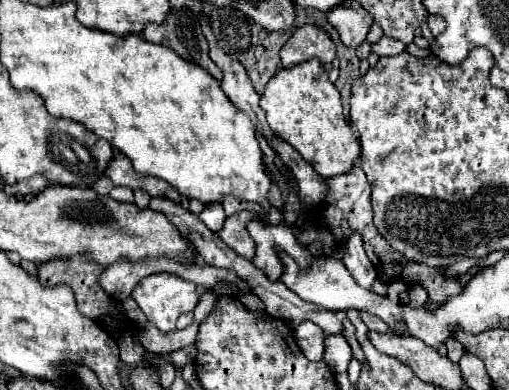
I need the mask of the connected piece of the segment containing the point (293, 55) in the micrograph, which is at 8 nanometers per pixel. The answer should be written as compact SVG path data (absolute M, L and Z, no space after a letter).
M305 24L293 32L279 52L283 66L295 66L305 60L317 58L321 64L335 60L335 42L331 36L313 24Z

